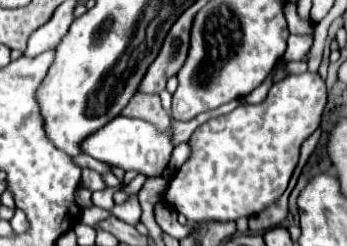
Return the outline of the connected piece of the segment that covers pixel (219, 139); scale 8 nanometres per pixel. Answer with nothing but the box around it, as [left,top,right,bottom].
[165,73,327,223]

